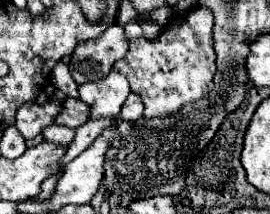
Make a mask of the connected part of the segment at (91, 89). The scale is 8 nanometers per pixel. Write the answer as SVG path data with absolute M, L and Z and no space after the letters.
M112 69L108 77L96 81L96 83L84 83L78 87L80 99L92 109L92 119L108 117L108 115L120 115L122 103L126 101L130 87L128 79Z

